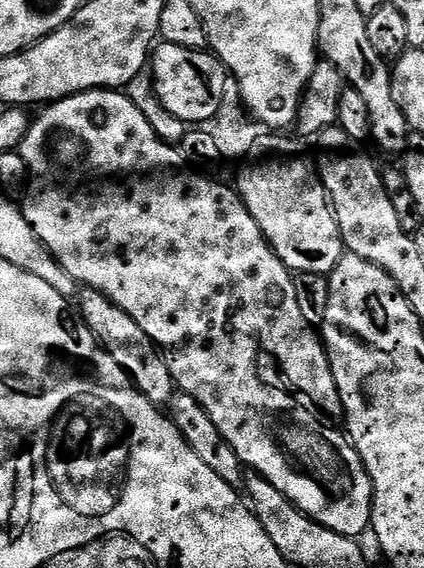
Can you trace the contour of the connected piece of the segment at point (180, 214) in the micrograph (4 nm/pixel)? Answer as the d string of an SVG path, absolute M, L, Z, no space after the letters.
M124 91L80 92L42 107L38 112L41 113L30 123L19 151L25 159L25 165L29 167L23 211L35 234L39 234L43 246L47 246L59 266L63 266L63 270L67 270L67 274L71 274L71 278L76 280L78 285L101 292L108 300L115 302L115 306L131 314L135 322L139 322L143 334L147 334L158 349L167 353L174 385L180 391L191 394L191 398L195 398L195 402L199 402L199 406L207 410L211 422L219 426L219 434L223 434L231 450L239 454L246 469L258 472L299 511L327 530L335 530L335 534L354 538L361 538L364 532L368 533L373 518L373 483L346 433L345 411L329 365L328 351L318 329L311 327L307 318L303 318L303 313L299 311L293 285L294 273L273 253L273 247L265 241L255 218L251 218L247 206L238 196L236 187L229 185L228 188L217 180L208 180L205 177L208 175L190 166L186 157L174 145L163 142L159 134L151 130L151 122L143 118L139 106L135 106L135 102L131 102L131 98L125 95Z

